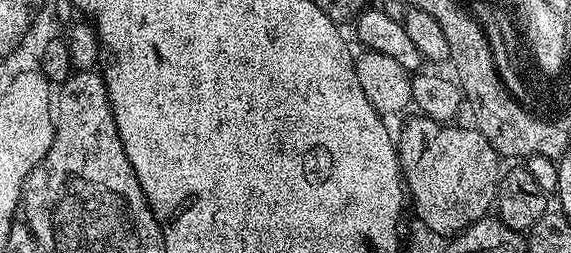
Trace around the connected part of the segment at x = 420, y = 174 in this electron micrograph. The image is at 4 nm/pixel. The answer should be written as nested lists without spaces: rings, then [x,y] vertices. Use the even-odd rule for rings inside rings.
[[[427,117],[417,118],[408,120],[402,132],[397,132],[398,164],[406,168],[427,223],[457,236],[491,214],[500,178],[499,153],[473,125],[456,127]]]

